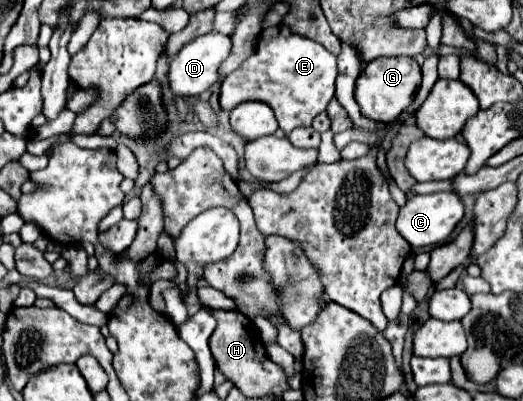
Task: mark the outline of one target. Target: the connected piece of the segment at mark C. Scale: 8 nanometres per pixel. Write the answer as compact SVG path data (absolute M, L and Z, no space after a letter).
M430 193L430 195L414 195L408 199L406 207L400 209L396 229L400 235L414 247L428 247L428 245L444 245L448 243L452 231L464 217L464 203L456 193Z

